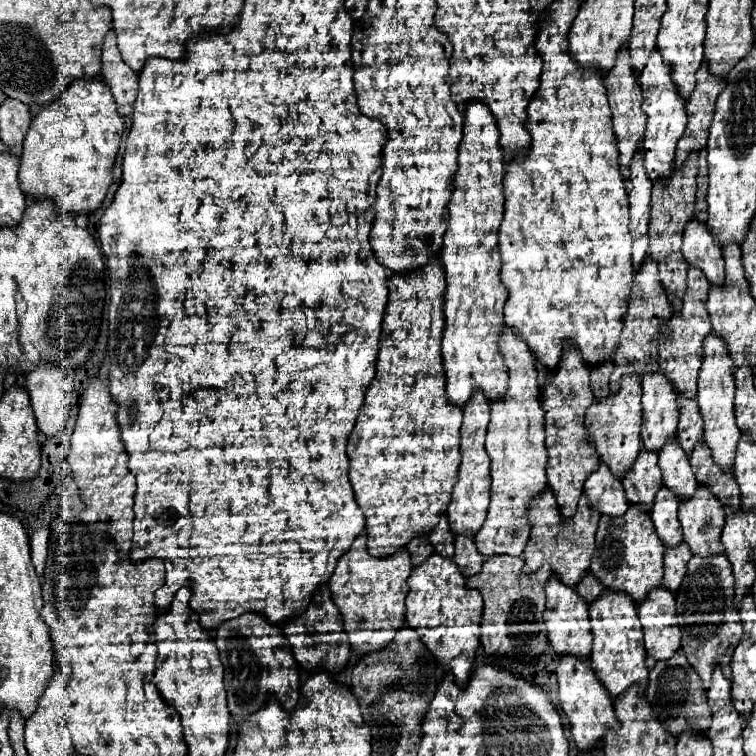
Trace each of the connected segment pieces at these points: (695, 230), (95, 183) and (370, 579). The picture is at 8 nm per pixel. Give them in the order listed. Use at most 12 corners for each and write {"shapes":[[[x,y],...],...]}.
{"shapes":[[[691,218],[685,260],[723,284],[723,254],[709,226]],[[107,82],[31,120],[23,192],[95,212],[123,132]],[[363,530],[331,596],[347,634],[405,624],[411,554],[379,558]]]}

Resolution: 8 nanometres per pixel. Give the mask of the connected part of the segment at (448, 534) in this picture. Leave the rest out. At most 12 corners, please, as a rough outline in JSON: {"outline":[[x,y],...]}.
{"outline":[[447,514],[429,532],[429,542],[441,556],[453,558],[455,534]]}

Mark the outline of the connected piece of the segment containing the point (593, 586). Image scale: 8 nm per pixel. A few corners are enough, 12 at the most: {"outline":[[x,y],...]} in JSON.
{"outline":[[593,572],[577,584],[577,592],[589,602],[605,590]]}

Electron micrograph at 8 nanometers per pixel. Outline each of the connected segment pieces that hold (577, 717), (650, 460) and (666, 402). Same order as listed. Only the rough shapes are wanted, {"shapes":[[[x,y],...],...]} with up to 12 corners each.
{"shapes":[[[559,656],[559,708],[579,750],[617,724],[587,658]],[[641,446],[623,478],[627,500],[651,510],[661,484],[657,454]],[[661,372],[643,376],[645,448],[677,432],[677,394]]]}

